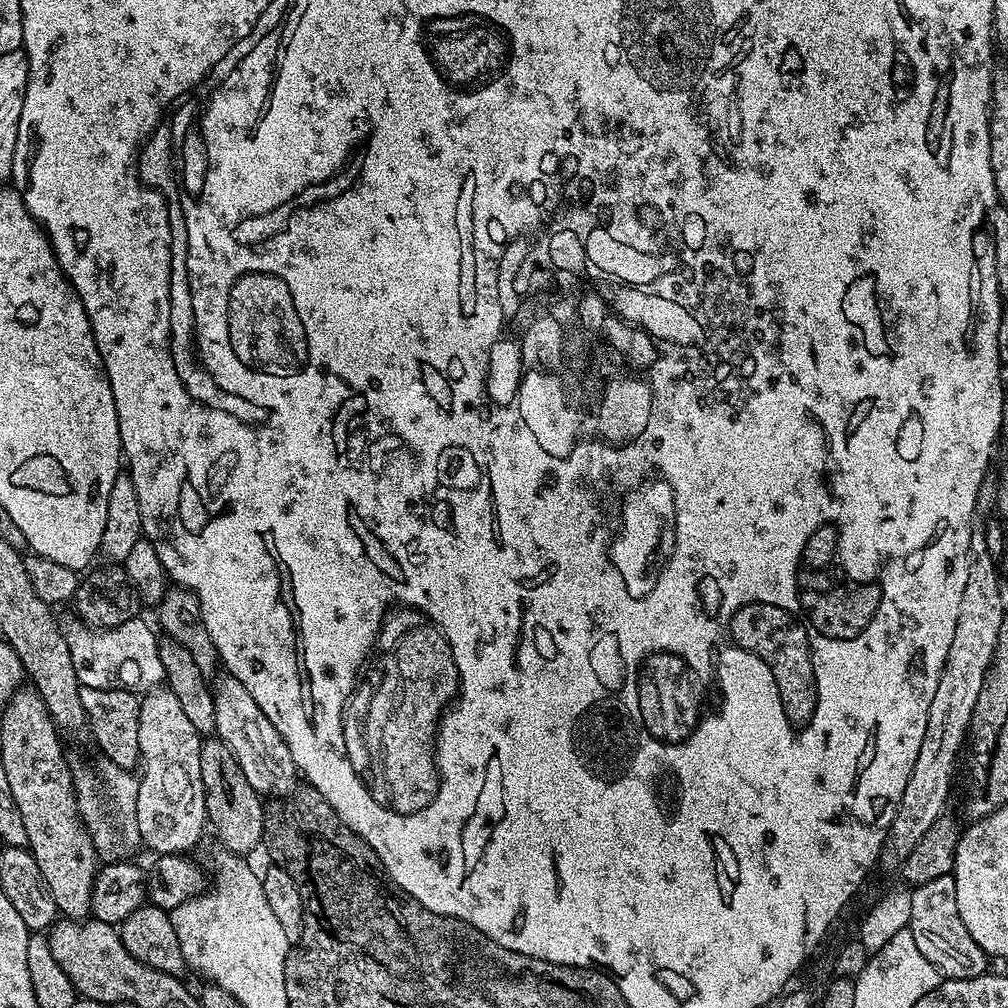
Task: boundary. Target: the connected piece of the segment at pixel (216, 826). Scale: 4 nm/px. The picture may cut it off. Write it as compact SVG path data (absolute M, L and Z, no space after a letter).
M208 738L201 743L202 786L204 805L208 811L207 823L220 835L225 849L233 854L249 854L261 847L264 838L264 817L266 804L260 793L256 792L243 777L234 754L217 738Z

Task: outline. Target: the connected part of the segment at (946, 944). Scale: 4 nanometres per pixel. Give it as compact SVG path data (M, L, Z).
M955 875L917 884L910 893L913 901L908 928L914 934L918 950L922 950L926 958L930 958L930 962L939 970L941 977L950 980L969 980L975 976L985 975L989 971L990 958L980 949L978 942L970 938L970 930L966 930L958 914Z

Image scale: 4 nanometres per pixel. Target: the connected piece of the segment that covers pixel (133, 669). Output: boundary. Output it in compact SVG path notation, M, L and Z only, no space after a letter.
M144 618L122 622L117 628L89 628L79 619L62 628L66 646L70 646L70 658L74 662L74 674L86 688L124 688L127 692L143 694L165 683L164 667L160 657L160 640L152 633Z

